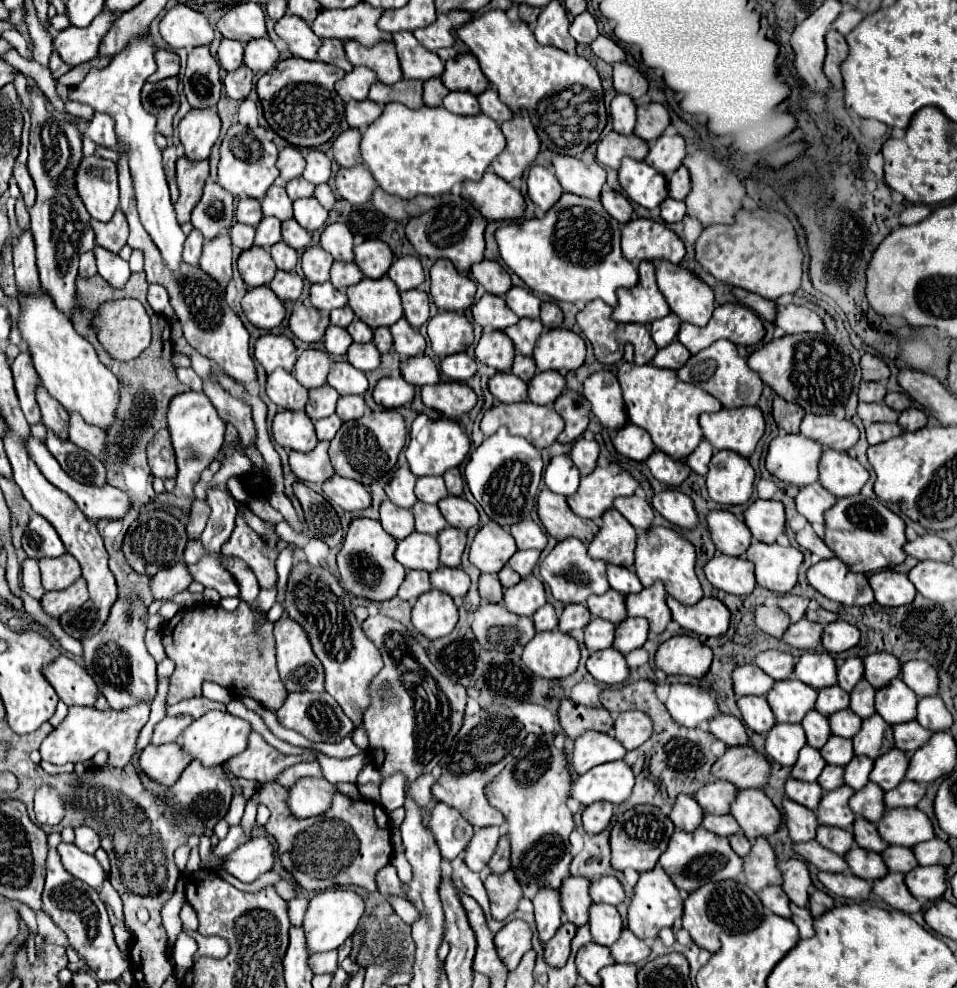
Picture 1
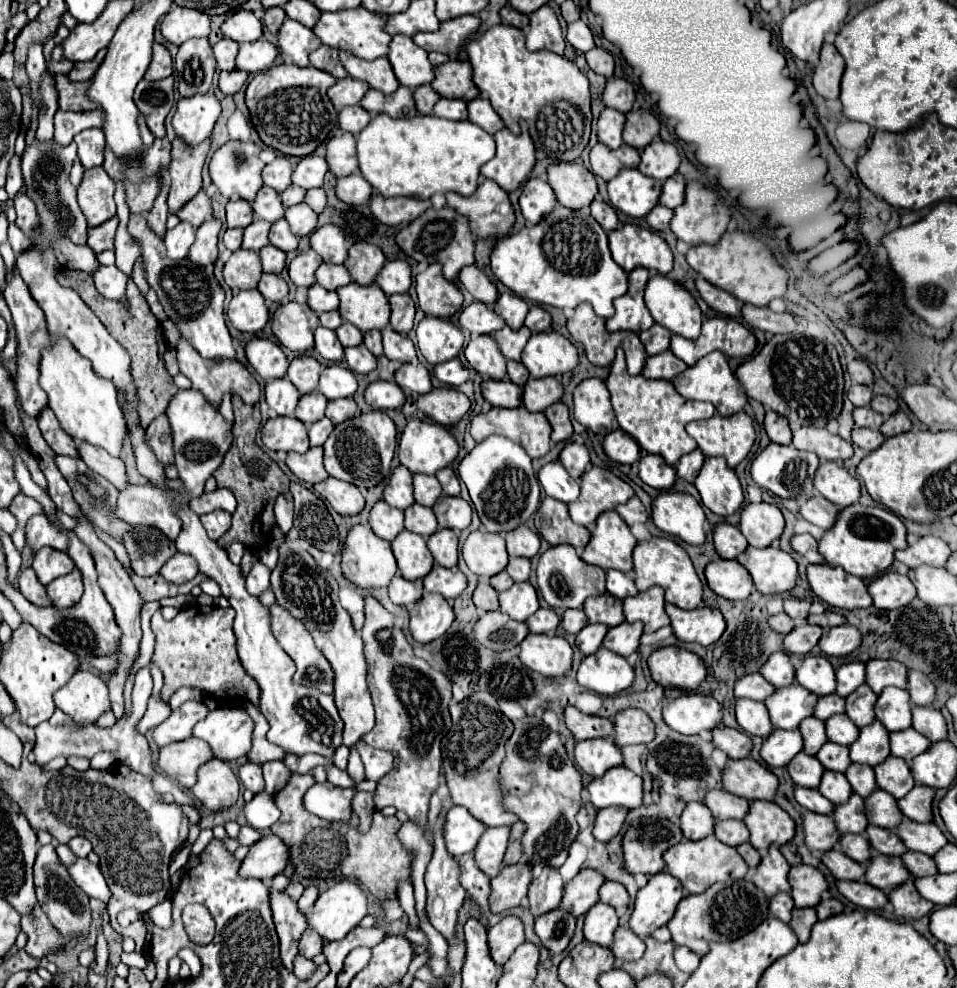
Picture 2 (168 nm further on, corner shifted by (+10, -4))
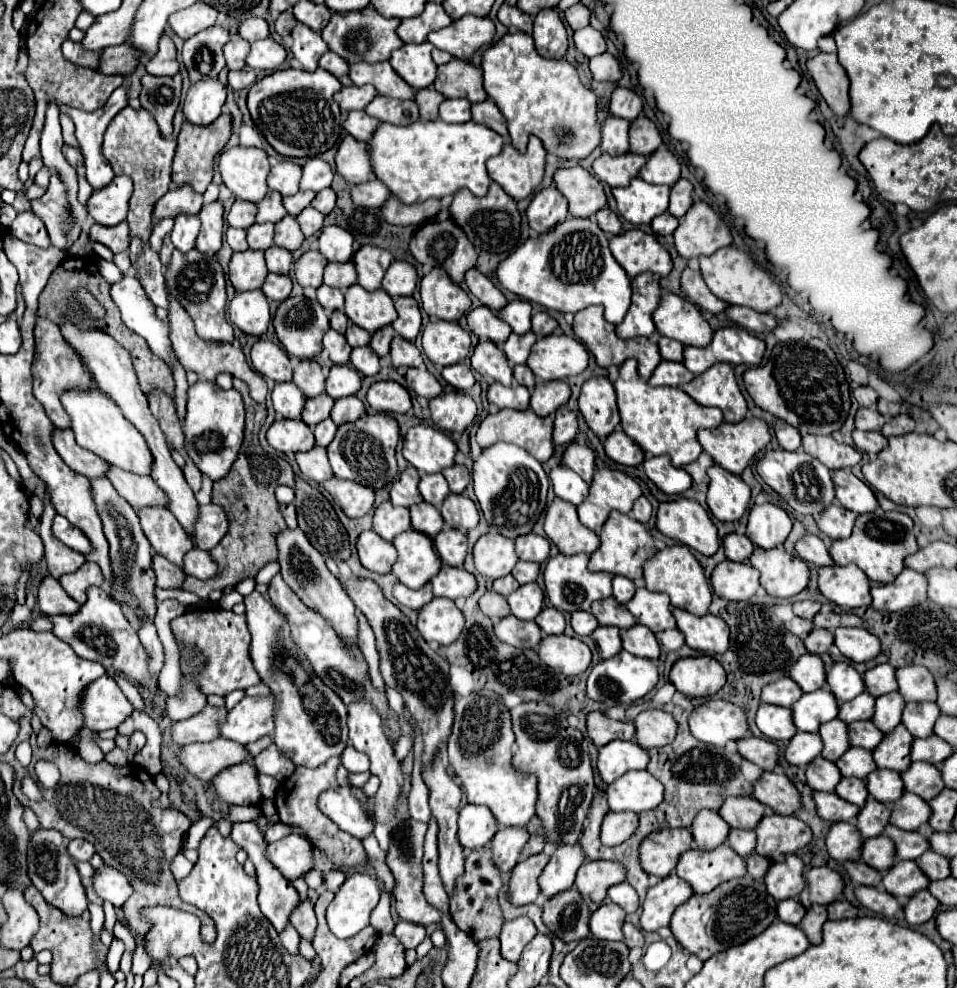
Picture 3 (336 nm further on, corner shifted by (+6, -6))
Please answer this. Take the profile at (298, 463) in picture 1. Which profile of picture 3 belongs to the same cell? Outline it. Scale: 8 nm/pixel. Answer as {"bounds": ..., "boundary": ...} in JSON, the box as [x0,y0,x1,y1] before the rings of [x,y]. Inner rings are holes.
{"bounds":[296,446,334,484],"boundary":[[[314,446],[308,452],[300,452],[300,454],[296,454],[296,462],[298,462],[302,474],[318,484],[322,484],[334,476],[328,456],[326,456],[326,448]]]}

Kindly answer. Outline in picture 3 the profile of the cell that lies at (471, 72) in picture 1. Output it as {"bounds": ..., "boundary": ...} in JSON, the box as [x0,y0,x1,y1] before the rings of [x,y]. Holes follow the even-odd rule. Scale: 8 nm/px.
{"bounds":[434,58,488,102],"boundary":[[[452,58],[438,68],[434,88],[446,98],[466,98],[470,102],[482,102],[488,98],[482,86],[482,70],[458,58]]]}

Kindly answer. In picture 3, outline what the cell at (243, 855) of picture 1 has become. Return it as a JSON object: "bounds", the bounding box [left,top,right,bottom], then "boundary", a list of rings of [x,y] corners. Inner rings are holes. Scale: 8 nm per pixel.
{"bounds":[268,834,314,880],"boundary":[[[290,834],[268,846],[270,862],[286,880],[296,880],[314,868],[314,846],[302,834]]]}

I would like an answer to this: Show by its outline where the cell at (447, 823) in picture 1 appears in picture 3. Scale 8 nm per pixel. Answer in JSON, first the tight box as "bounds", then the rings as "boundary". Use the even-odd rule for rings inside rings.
{"bounds":[458,804,498,850],"boundary":[[[466,804],[460,810],[458,826],[460,826],[458,830],[460,844],[468,850],[486,846],[498,832],[498,822],[494,814],[490,814],[486,806],[476,806],[476,804]]]}

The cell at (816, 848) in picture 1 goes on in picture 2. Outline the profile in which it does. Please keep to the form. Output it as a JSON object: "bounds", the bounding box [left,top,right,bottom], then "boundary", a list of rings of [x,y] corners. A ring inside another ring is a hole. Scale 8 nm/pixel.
{"bounds":[822,846,864,880],"boundary":[[[834,846],[832,850],[822,854],[822,864],[830,870],[830,874],[836,880],[862,880],[864,876],[864,866],[850,860],[848,856],[844,856],[838,846]]]}

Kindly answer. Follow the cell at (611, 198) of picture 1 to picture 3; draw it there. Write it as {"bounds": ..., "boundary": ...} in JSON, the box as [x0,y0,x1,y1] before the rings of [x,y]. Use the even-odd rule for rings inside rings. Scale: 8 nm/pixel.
{"bounds":[596,208,620,234],"boundary":[[[602,208],[596,212],[596,222],[606,234],[620,234],[620,220],[608,208]]]}

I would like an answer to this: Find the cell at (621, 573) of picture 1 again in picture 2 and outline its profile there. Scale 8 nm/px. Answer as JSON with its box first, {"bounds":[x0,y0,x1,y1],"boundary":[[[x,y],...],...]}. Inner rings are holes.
{"bounds":[606,570,638,598],"boundary":[[[618,570],[606,572],[606,590],[610,594],[614,594],[616,598],[628,598],[628,596],[638,594],[634,580],[630,576],[626,576],[624,572],[618,572]]]}

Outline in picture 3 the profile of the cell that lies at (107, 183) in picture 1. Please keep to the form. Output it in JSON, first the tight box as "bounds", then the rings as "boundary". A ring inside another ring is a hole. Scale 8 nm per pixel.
{"bounds":[88,176,132,226],"boundary":[[[116,176],[108,186],[94,192],[88,200],[88,214],[104,226],[116,226],[126,220],[128,200],[132,196],[132,180]]]}

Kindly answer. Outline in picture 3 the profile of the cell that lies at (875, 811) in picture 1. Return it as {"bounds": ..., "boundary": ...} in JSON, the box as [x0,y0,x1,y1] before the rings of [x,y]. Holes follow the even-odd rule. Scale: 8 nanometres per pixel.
{"bounds":[890,792,932,830],"boundary":[[[904,792],[904,796],[892,804],[890,824],[902,830],[918,830],[922,824],[928,822],[930,814],[932,814],[932,808],[926,800],[918,798],[916,794]]]}

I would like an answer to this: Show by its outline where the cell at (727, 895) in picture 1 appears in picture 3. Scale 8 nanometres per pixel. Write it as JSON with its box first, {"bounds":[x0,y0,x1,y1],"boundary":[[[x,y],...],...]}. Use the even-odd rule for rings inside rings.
{"bounds":[670,878,776,960],"boundary":[[[736,878],[720,884],[708,894],[694,894],[686,904],[682,904],[670,922],[670,930],[674,938],[686,948],[690,954],[700,960],[708,960],[710,956],[728,950],[730,946],[738,946],[748,942],[750,938],[764,932],[776,920],[776,900],[768,894],[766,884],[750,878]]]}

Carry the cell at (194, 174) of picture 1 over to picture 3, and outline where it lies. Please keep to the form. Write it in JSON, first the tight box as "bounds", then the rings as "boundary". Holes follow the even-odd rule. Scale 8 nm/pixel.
{"bounds":[172,114,232,194],"boundary":[[[220,114],[210,126],[194,126],[192,122],[184,122],[178,134],[178,148],[172,164],[172,180],[176,186],[190,184],[196,192],[204,194],[214,176],[214,158],[224,150],[226,142],[232,136],[232,116]]]}

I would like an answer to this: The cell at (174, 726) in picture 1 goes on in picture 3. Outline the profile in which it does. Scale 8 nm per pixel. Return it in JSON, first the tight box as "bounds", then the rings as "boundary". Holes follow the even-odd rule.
{"bounds":[172,706,228,746],"boundary":[[[206,706],[200,714],[180,720],[172,726],[172,738],[178,746],[186,746],[192,742],[210,742],[218,738],[218,726],[226,720],[228,710]]]}

